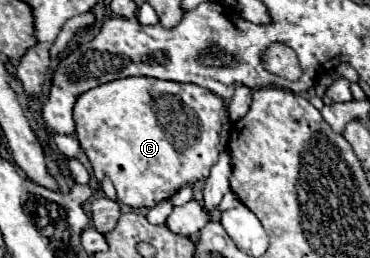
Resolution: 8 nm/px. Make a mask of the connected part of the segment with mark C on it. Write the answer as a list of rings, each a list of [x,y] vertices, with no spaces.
[[[120,78],[108,84],[96,86],[84,92],[78,102],[74,104],[74,122],[76,122],[76,136],[82,144],[84,154],[88,156],[94,178],[102,184],[108,176],[118,192],[118,202],[130,208],[152,208],[160,200],[170,198],[180,186],[188,182],[198,182],[208,176],[212,164],[216,164],[220,150],[220,126],[228,118],[226,102],[196,84],[184,82],[170,82],[158,78]]]

